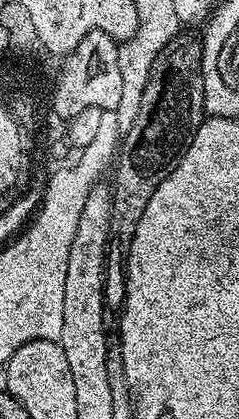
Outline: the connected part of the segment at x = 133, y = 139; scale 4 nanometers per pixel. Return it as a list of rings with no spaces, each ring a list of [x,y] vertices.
[[[177,37],[164,45],[156,57],[147,88],[140,100],[140,113],[132,129],[121,136],[116,162],[112,167],[114,183],[110,196],[110,242],[106,253],[107,312],[121,312],[122,304],[126,302],[126,259],[130,256],[132,237],[136,237],[136,225],[140,225],[140,217],[144,217],[144,209],[148,209],[152,193],[156,193],[156,189],[160,189],[160,181],[164,181],[164,177],[176,169],[188,145],[192,145],[196,129],[200,129],[205,118],[201,46]]]

